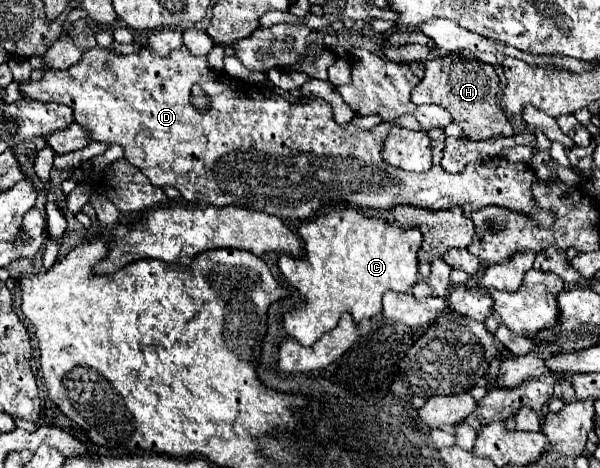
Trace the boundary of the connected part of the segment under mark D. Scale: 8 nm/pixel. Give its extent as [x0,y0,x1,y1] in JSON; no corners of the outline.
[20,46,556,228]

